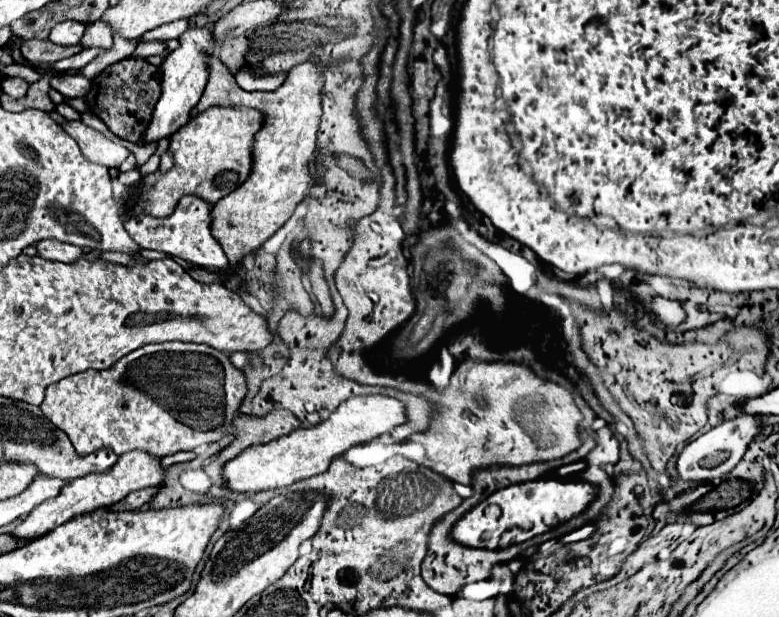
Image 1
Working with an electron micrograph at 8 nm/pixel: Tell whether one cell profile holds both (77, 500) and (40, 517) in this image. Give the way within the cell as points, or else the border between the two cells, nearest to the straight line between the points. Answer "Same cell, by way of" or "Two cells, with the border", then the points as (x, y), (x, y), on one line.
Same cell, by way of (53, 507)

